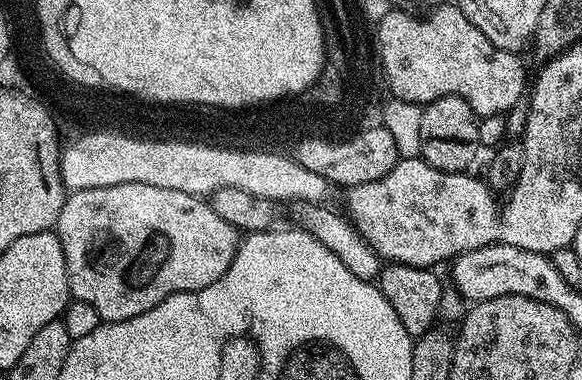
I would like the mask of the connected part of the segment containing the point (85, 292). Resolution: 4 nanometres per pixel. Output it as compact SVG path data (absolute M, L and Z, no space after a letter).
M116 184L108 188L88 188L87 190L73 191L62 206L56 233L64 248L64 260L68 268L68 284L71 295L79 302L92 304L92 308L96 308L96 312L102 317L103 322L128 320L132 316L140 316L144 312L148 312L148 308L156 308L156 304L160 304L168 296L189 290L208 288L208 284L220 280L220 276L224 276L224 272L228 272L228 268L238 251L240 241L240 231L232 224L228 224L228 220L221 218L210 207L210 203L205 197L188 192L176 192L172 188L156 188L152 184Z

